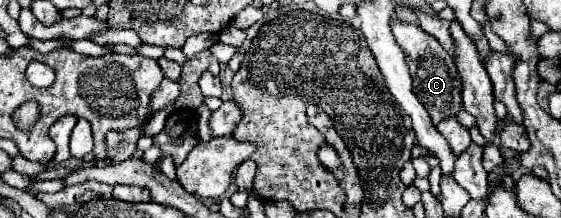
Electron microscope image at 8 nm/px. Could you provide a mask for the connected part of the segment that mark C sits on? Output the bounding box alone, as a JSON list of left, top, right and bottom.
[390,19,462,125]

